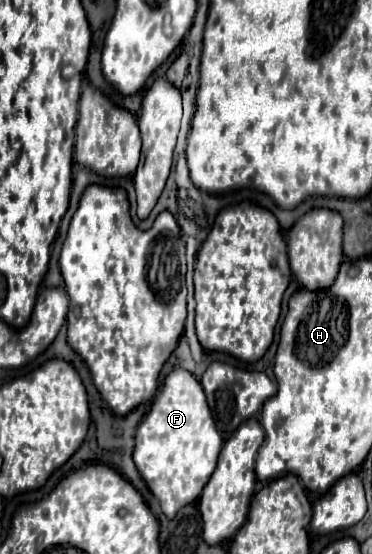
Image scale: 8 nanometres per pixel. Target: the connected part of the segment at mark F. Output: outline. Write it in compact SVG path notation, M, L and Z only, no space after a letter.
M180 367L174 369L166 377L162 391L154 397L148 415L138 425L134 445L136 469L160 501L168 519L174 519L184 505L194 503L202 495L202 489L218 463L220 449L222 437L214 427L200 381Z

